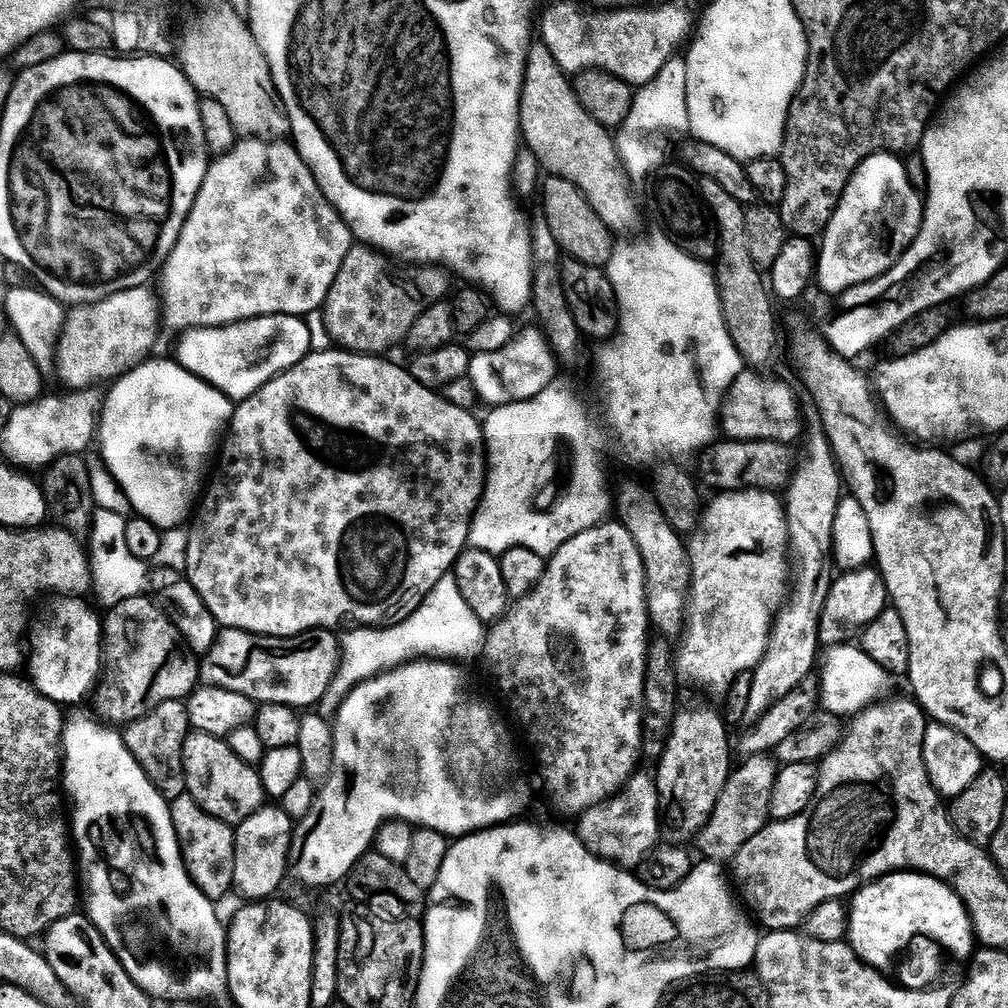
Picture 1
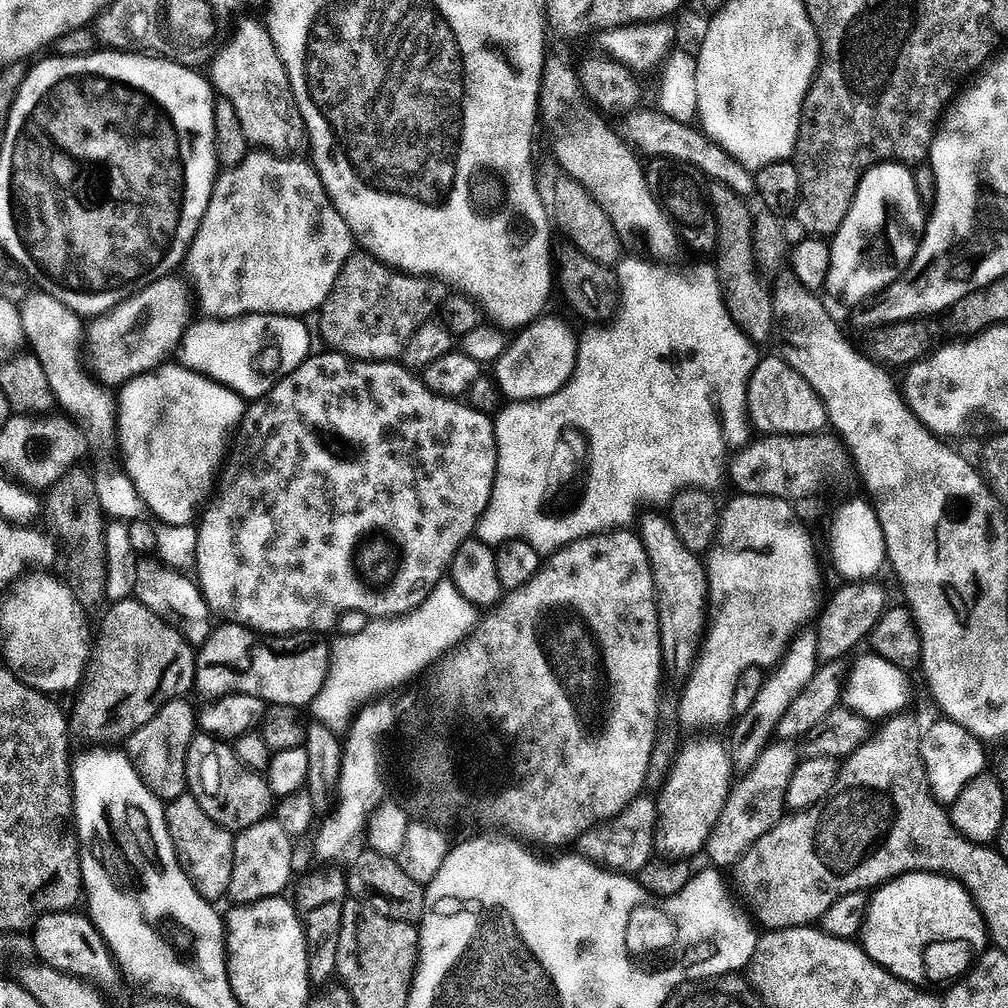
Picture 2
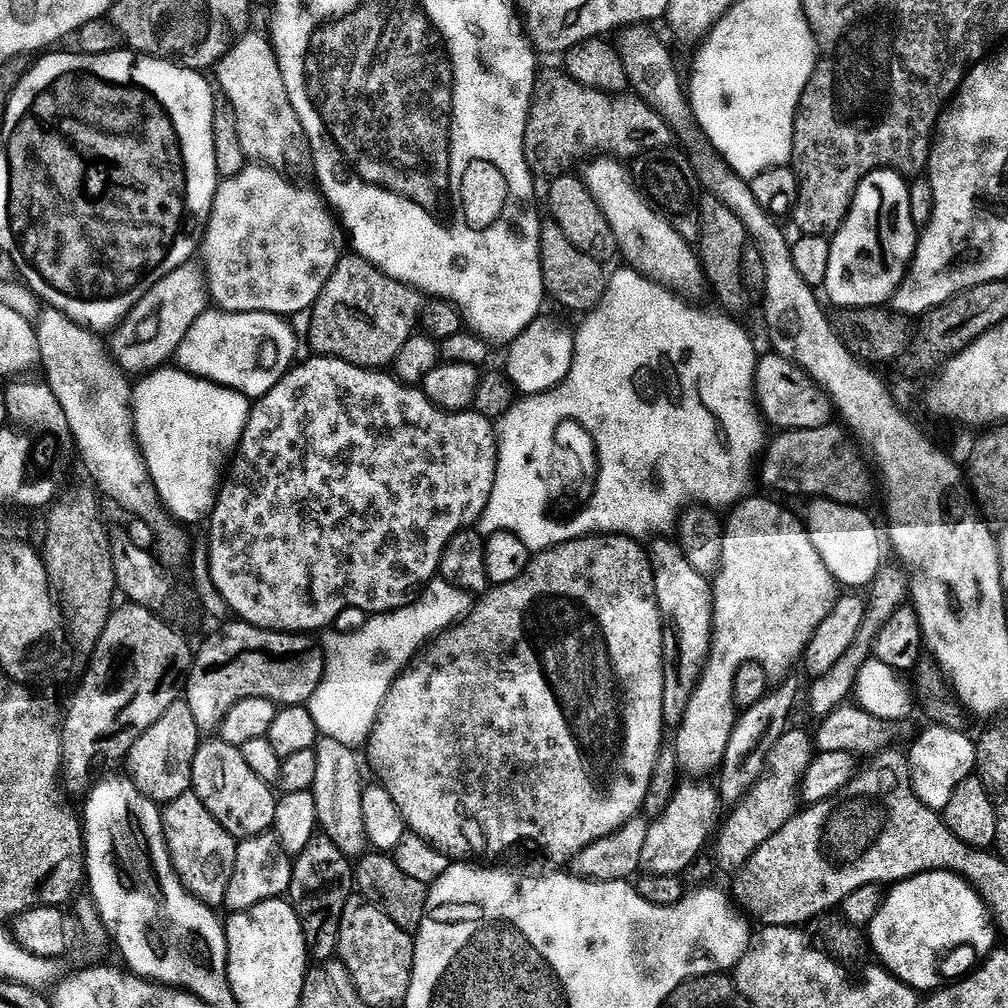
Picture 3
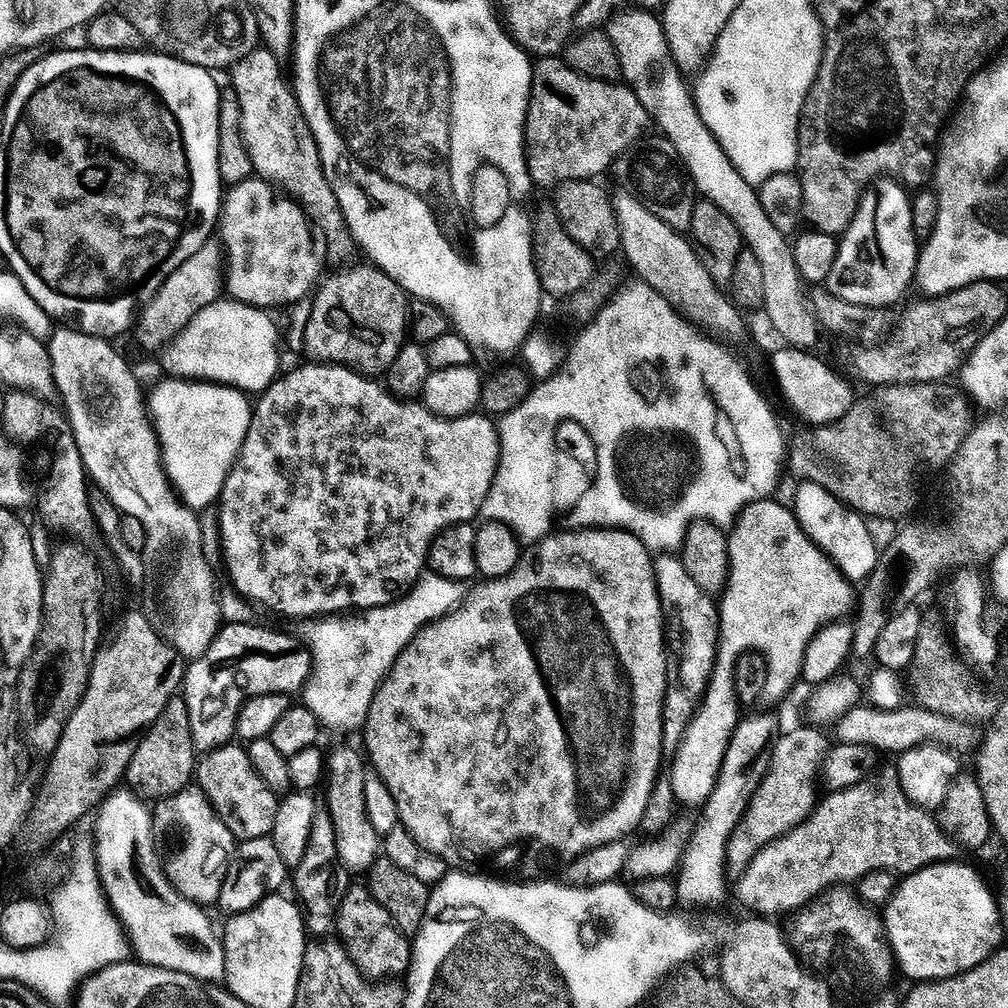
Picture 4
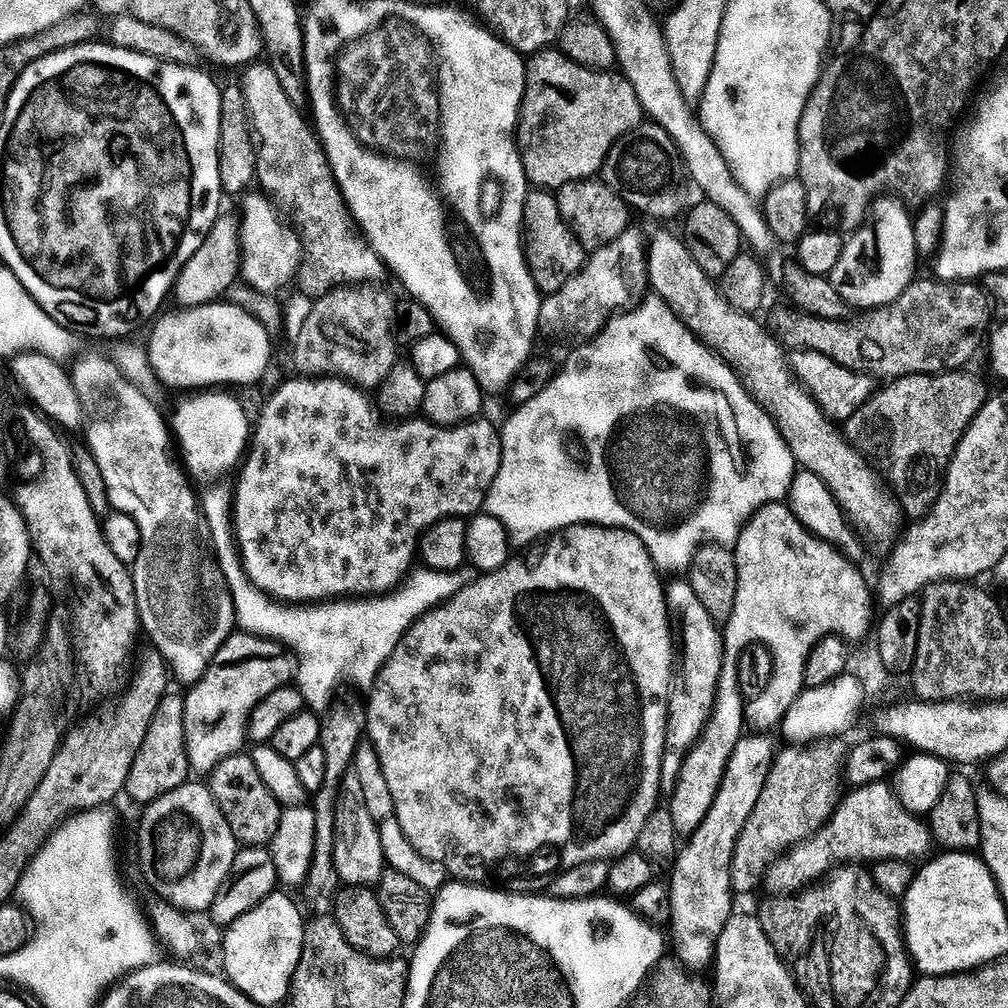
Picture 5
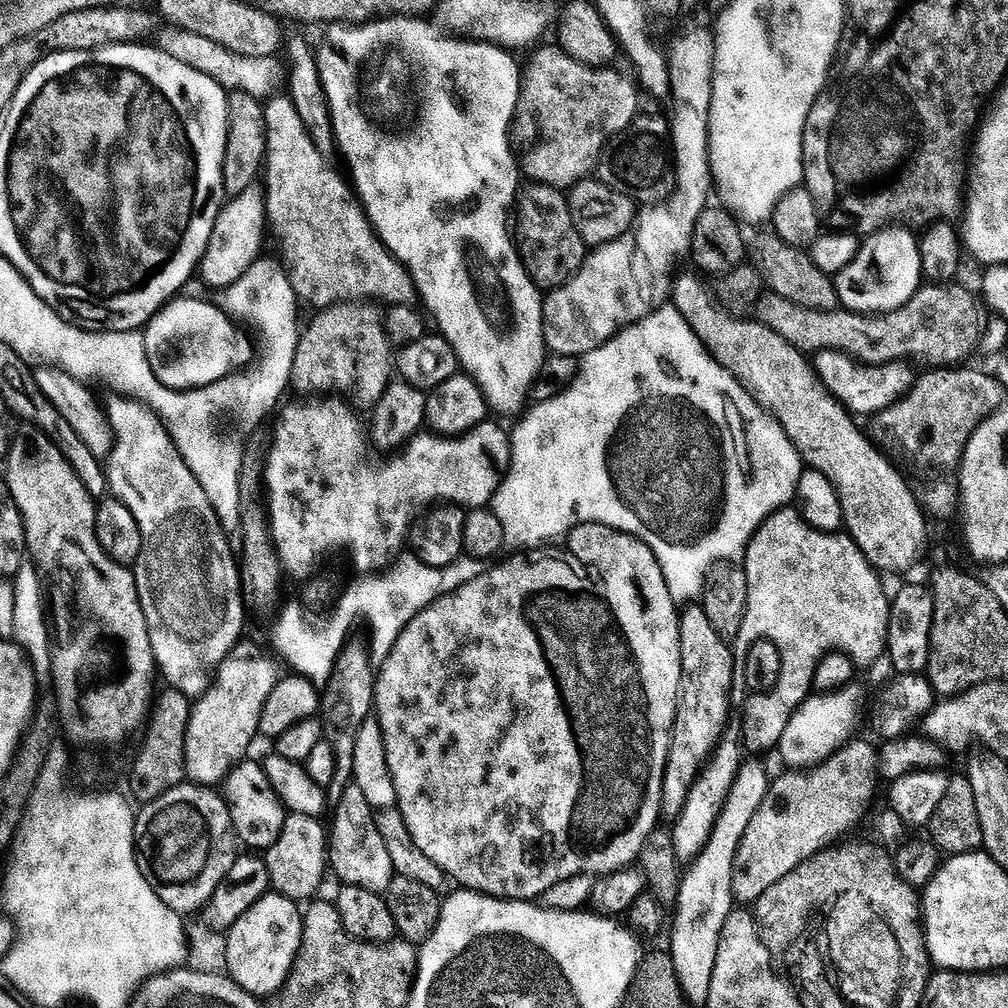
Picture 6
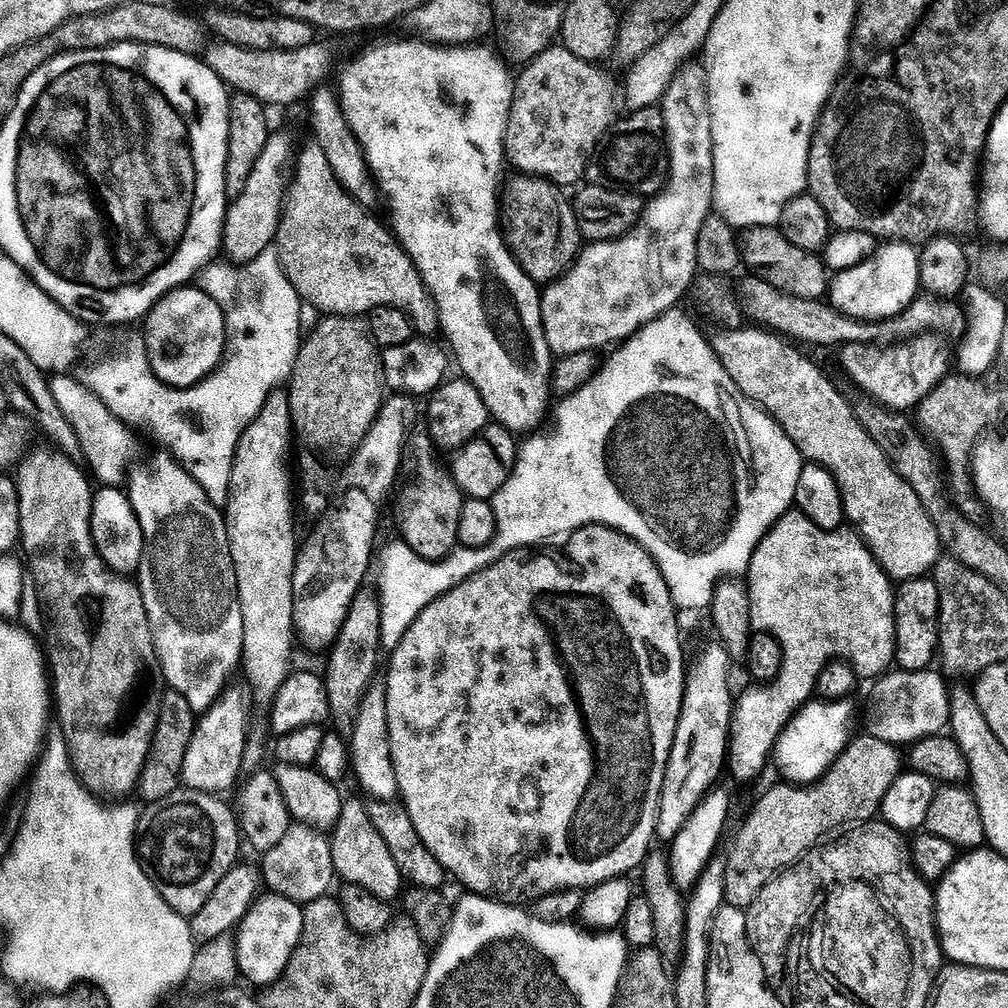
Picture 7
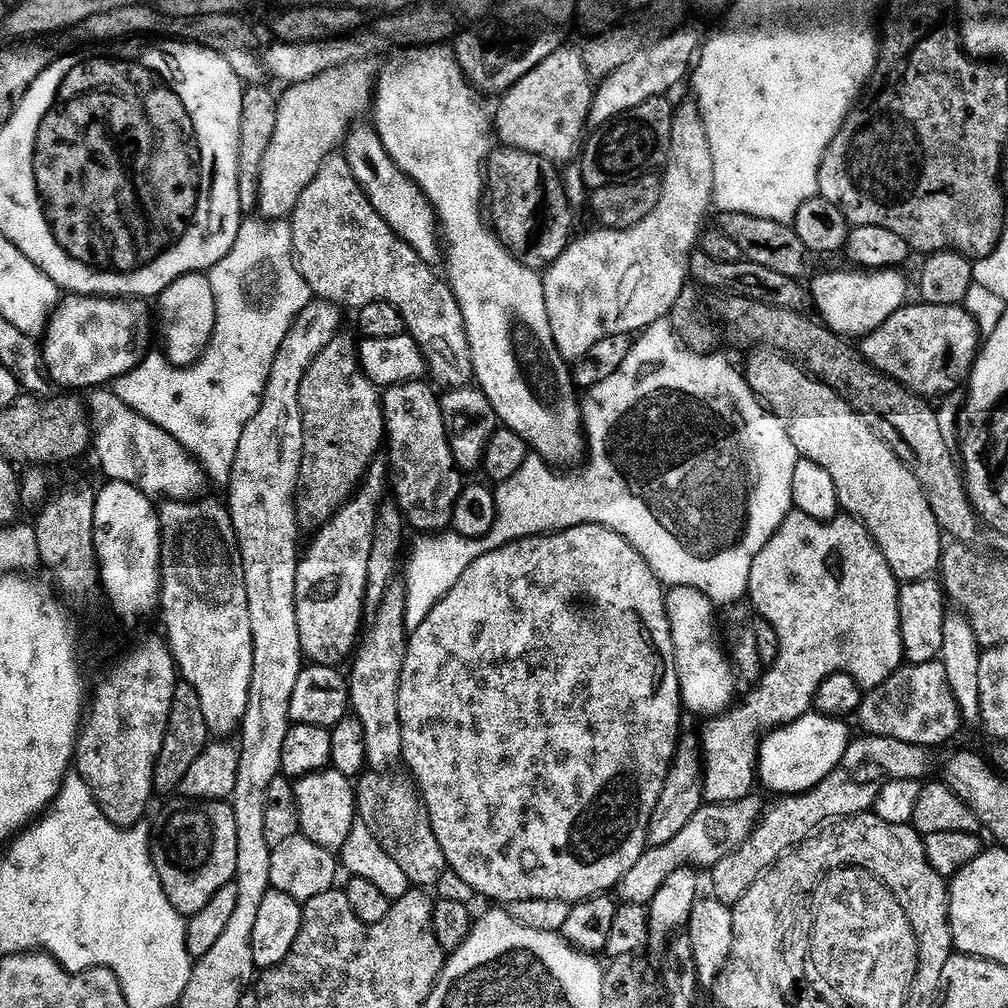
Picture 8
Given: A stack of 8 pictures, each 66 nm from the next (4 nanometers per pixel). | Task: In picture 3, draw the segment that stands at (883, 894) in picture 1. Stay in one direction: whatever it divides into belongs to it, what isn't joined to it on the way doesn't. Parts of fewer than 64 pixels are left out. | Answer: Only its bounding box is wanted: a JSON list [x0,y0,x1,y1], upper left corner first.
[870,870,998,994]

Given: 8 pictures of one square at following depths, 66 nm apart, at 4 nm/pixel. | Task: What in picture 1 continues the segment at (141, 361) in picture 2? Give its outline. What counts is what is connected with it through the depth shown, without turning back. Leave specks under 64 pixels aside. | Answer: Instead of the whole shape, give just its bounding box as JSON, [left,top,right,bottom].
[58,287,162,388]

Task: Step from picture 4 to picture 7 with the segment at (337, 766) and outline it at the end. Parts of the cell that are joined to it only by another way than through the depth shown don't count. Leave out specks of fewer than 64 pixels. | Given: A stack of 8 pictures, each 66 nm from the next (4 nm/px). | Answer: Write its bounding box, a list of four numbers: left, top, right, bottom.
[330,799,406,902]

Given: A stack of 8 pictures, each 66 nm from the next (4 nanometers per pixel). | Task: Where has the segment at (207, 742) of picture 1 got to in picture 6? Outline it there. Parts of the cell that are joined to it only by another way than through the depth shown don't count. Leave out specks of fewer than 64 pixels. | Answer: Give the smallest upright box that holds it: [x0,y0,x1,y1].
[222,759,286,850]

